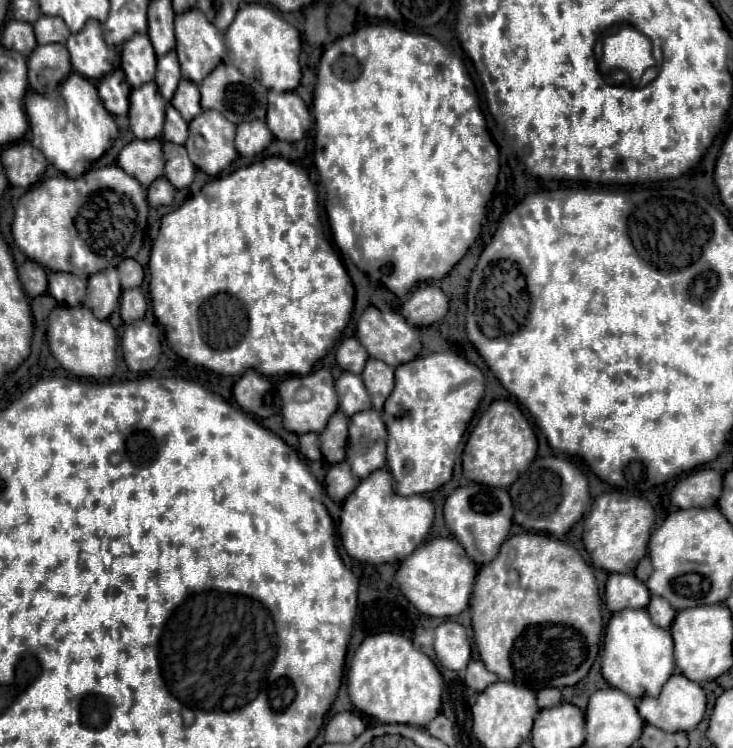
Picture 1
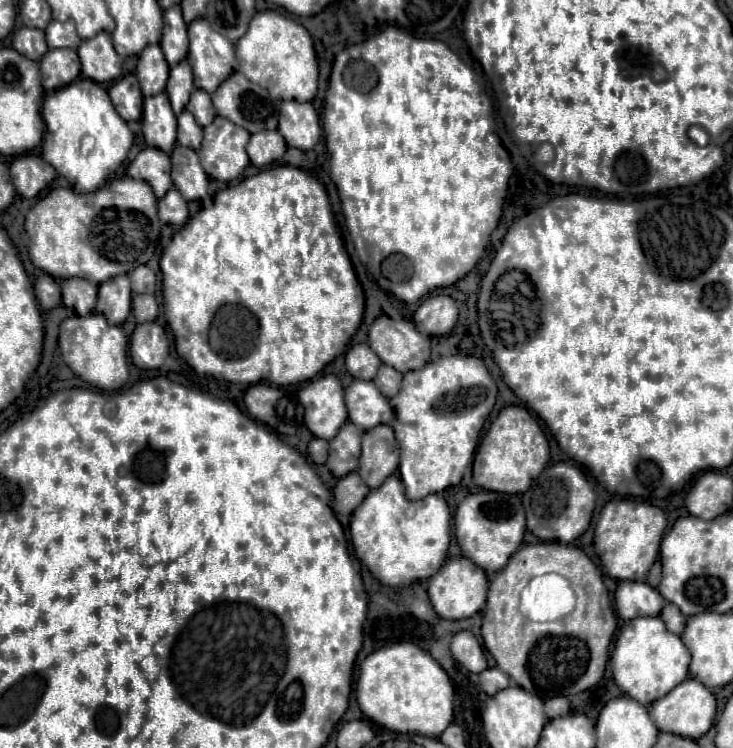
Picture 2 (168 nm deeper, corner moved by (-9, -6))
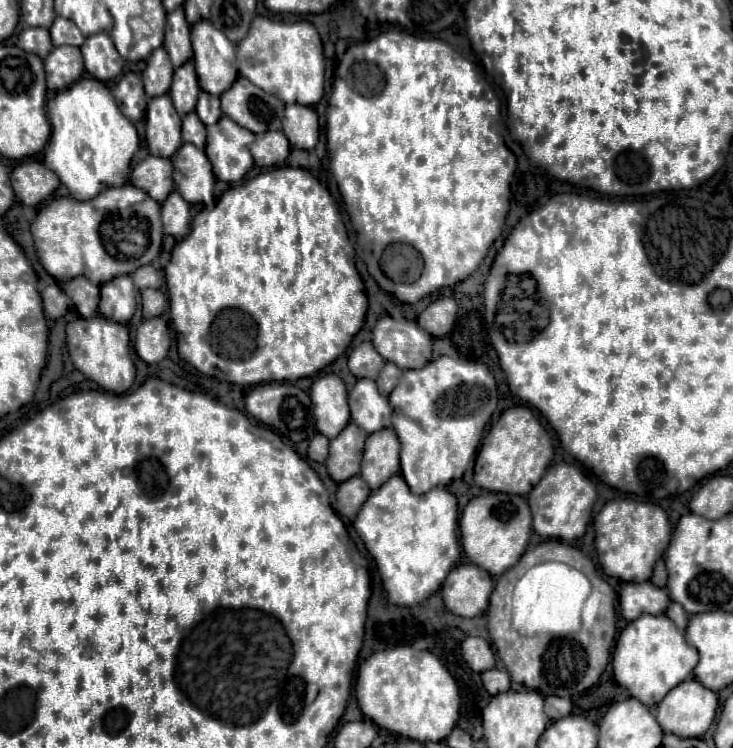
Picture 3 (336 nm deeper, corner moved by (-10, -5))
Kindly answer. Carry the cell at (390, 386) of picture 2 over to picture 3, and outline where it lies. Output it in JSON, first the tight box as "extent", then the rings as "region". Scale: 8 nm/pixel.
{"extent":[376,362,400,396],"region":[[[386,362],[386,366],[382,368],[382,372],[380,372],[378,380],[376,380],[378,390],[384,396],[388,396],[394,390],[394,386],[398,384],[398,376],[400,376],[400,368],[396,364],[392,364],[392,362]]]}

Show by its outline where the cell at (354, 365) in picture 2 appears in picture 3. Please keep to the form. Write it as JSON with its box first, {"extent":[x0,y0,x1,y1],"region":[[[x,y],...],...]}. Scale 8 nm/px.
{"extent":[348,342,384,378],"region":[[[362,342],[348,356],[348,368],[356,378],[378,378],[384,366],[382,356],[378,356],[372,342]]]}

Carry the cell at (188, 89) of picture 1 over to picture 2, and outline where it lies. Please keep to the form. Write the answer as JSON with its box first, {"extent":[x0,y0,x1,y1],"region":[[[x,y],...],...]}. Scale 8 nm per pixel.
{"extent":[187,89,215,127],"region":[[[195,89],[195,91],[193,91],[193,97],[191,97],[189,105],[187,105],[187,111],[193,113],[195,121],[197,121],[201,127],[209,125],[209,121],[215,119],[215,109],[213,109],[213,105],[211,105],[211,97],[209,97],[209,93],[205,93],[203,89]]]}

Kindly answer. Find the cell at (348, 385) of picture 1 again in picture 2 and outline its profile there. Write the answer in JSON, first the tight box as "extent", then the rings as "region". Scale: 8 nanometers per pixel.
{"extent":[345,379,393,431],"region":[[[355,379],[345,389],[345,405],[349,411],[349,421],[363,431],[373,429],[373,425],[393,421],[393,409],[389,401],[381,397],[381,391],[373,385],[373,381]]]}

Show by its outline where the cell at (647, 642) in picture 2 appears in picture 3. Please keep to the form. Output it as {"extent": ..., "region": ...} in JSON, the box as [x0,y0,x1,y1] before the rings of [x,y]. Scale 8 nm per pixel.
{"extent":[612,614,698,708],"region":[[[646,614],[630,622],[620,632],[612,658],[616,682],[624,686],[634,698],[642,700],[642,704],[646,704],[648,708],[658,706],[666,692],[670,692],[670,688],[674,688],[692,674],[696,664],[698,650],[686,642],[684,634],[666,614],[660,616]]]}

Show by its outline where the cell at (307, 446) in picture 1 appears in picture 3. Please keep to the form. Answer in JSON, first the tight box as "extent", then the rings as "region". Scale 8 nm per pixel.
{"extent":[308,434,330,462],"region":[[[316,434],[308,446],[308,458],[314,462],[324,462],[328,456],[328,444],[330,444],[330,440],[326,436]]]}

